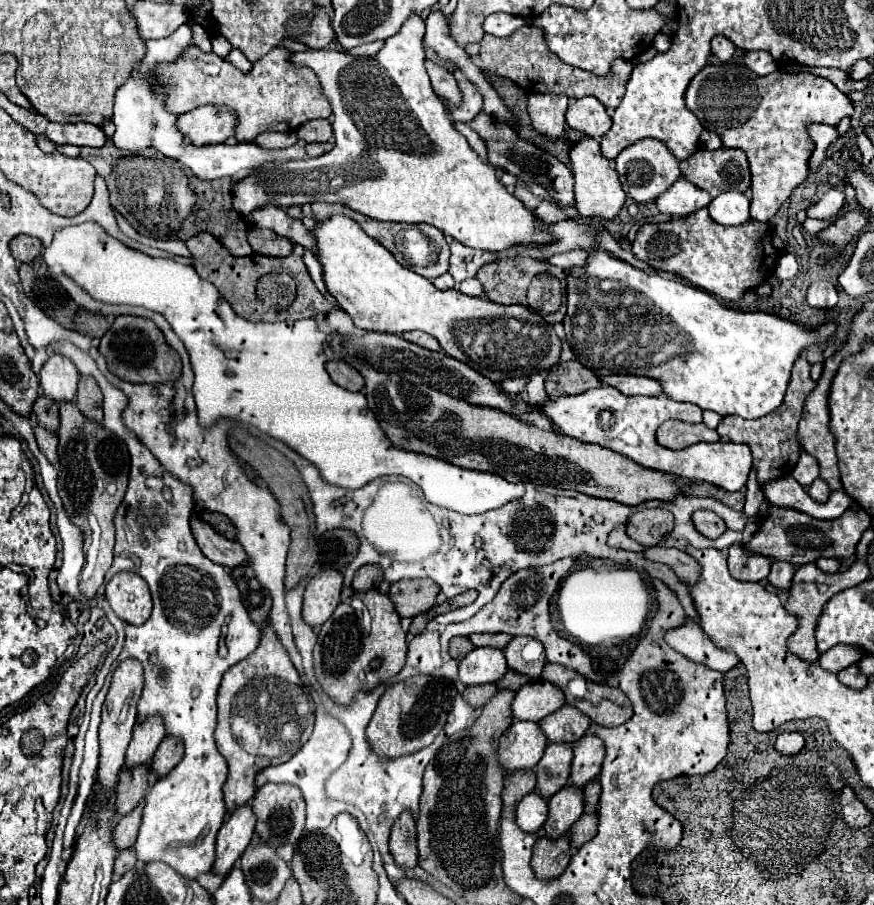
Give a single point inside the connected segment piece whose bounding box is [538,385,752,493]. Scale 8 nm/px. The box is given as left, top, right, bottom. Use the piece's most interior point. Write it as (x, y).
(604, 416)

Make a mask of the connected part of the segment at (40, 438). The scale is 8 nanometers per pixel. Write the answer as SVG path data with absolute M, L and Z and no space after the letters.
M36 425L34 433L36 433L36 441L38 441L40 451L48 457L50 463L58 463L58 453L56 453L58 435L56 435L56 431L46 431L42 425Z

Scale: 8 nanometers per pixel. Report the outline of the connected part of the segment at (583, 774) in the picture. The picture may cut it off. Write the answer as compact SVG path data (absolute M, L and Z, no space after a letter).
M584 735L574 745L574 761L572 761L572 785L584 787L590 779L600 775L602 761L604 761L606 749L600 737L596 735Z

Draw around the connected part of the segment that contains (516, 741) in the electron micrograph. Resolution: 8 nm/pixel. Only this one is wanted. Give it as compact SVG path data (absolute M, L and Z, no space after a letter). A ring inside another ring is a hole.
M516 719L500 739L498 757L506 771L534 769L542 759L546 745L548 739L540 729L540 723Z

